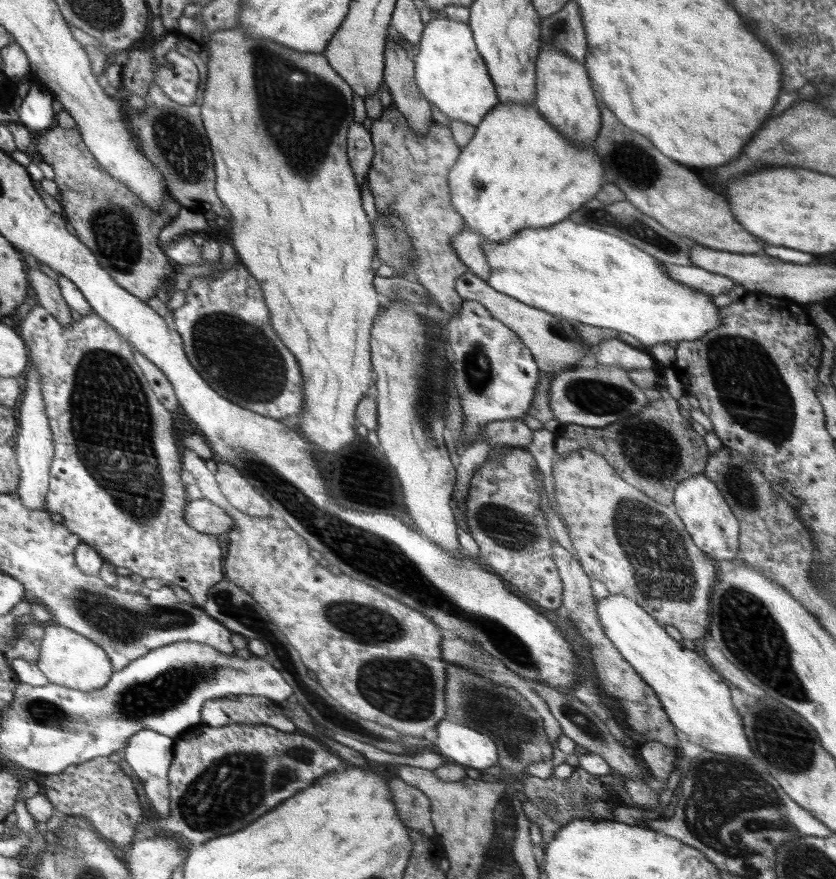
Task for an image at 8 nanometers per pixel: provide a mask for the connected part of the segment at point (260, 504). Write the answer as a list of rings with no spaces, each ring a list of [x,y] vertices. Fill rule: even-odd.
[[[216,460],[216,463],[215,479],[222,495],[234,508],[248,515],[262,518],[271,516],[272,504],[269,499],[261,495],[237,467],[226,461]]]

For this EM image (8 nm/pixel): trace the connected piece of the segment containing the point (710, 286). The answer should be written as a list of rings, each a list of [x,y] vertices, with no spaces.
[[[663,263],[663,266],[666,266],[666,273],[670,275],[670,279],[713,296],[728,294],[731,288],[738,285],[738,283],[734,283],[730,278],[710,273],[708,270],[703,270],[692,265],[680,266]]]

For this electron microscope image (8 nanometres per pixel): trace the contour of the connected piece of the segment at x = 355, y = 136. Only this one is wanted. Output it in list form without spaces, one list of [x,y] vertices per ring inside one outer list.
[[[352,121],[349,126],[346,148],[356,182],[363,184],[366,181],[367,172],[374,156],[371,133],[366,130],[363,123]]]

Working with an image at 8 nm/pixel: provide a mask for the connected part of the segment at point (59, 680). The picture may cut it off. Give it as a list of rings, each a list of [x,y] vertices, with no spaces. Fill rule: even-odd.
[[[55,622],[44,625],[45,633],[41,638],[38,668],[48,677],[50,683],[66,686],[72,690],[90,692],[104,688],[112,674],[110,657],[98,646],[93,639],[78,634],[70,627],[65,627]]]

